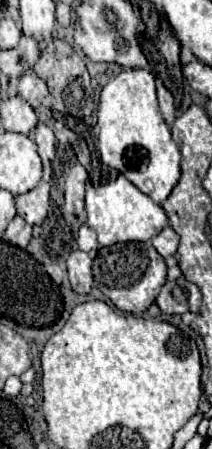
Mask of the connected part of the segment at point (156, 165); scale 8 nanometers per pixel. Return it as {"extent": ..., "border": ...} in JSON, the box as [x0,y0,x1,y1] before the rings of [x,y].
{"extent":[98,70,182,204],"border":[[[122,70],[116,78],[112,78],[100,94],[98,104],[98,150],[100,158],[106,166],[120,170],[140,192],[148,194],[156,204],[162,204],[182,176],[180,168],[180,150],[170,136],[170,128],[166,126],[160,110],[156,93],[157,76],[150,70]]]}

